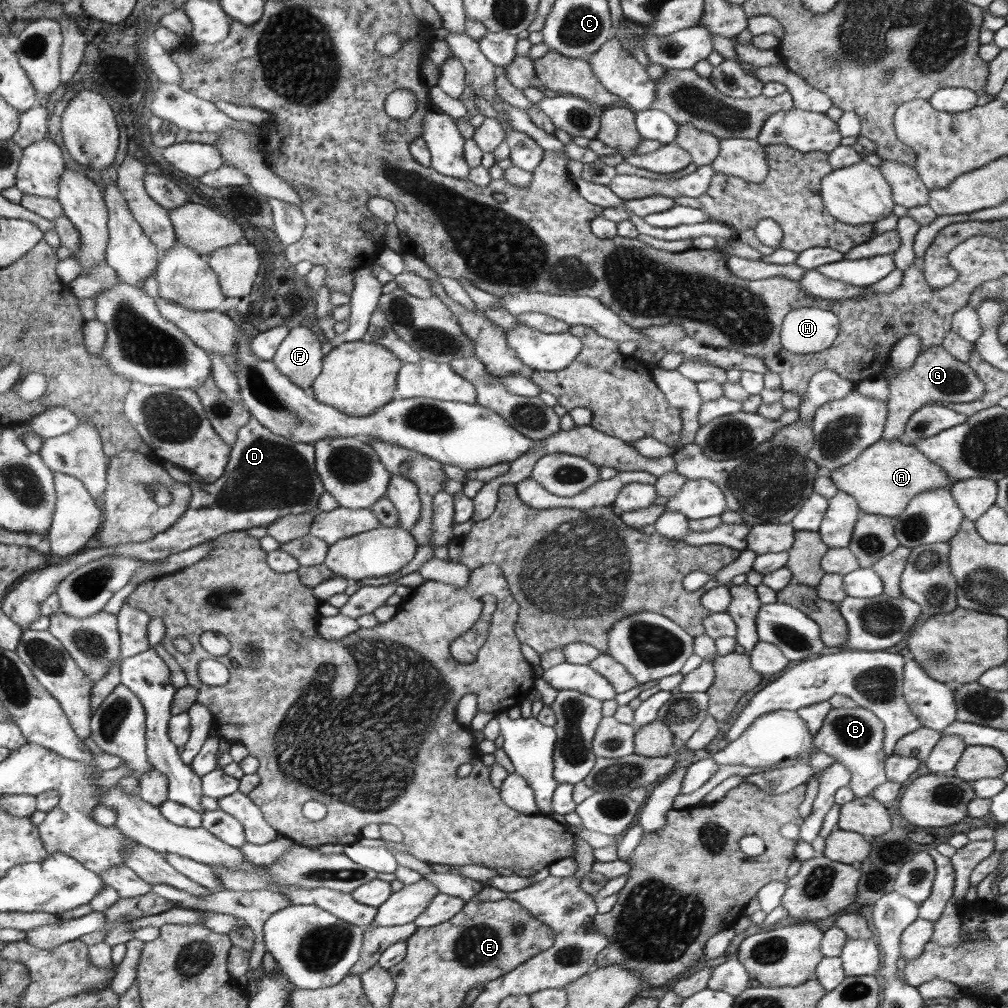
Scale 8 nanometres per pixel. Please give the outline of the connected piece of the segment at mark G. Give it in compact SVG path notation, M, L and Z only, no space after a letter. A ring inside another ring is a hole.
M941 344L920 352L914 364L908 370L893 368L889 363L882 372L884 378L889 377L887 384L890 390L888 398L888 418L881 440L899 441L904 435L904 428L910 416L925 406L937 401L948 403L970 403L980 400L985 386L980 377L970 368L956 360ZM896 374L896 377L894 377ZM892 376L892 378L891 378Z

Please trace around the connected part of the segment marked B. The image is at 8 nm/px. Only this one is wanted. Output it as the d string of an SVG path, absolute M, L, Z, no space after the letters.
M864 707L833 708L825 716L820 730L813 736L814 748L833 756L851 772L848 786L856 797L869 796L871 792L887 781L883 740L884 723Z

